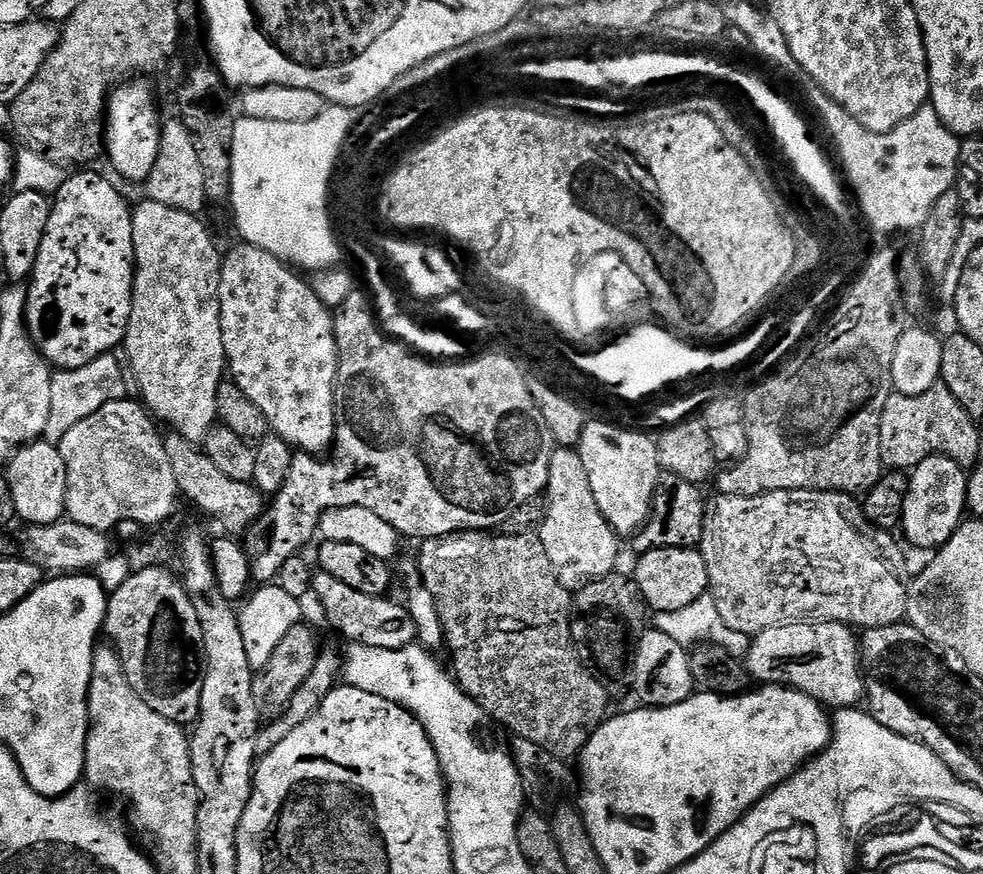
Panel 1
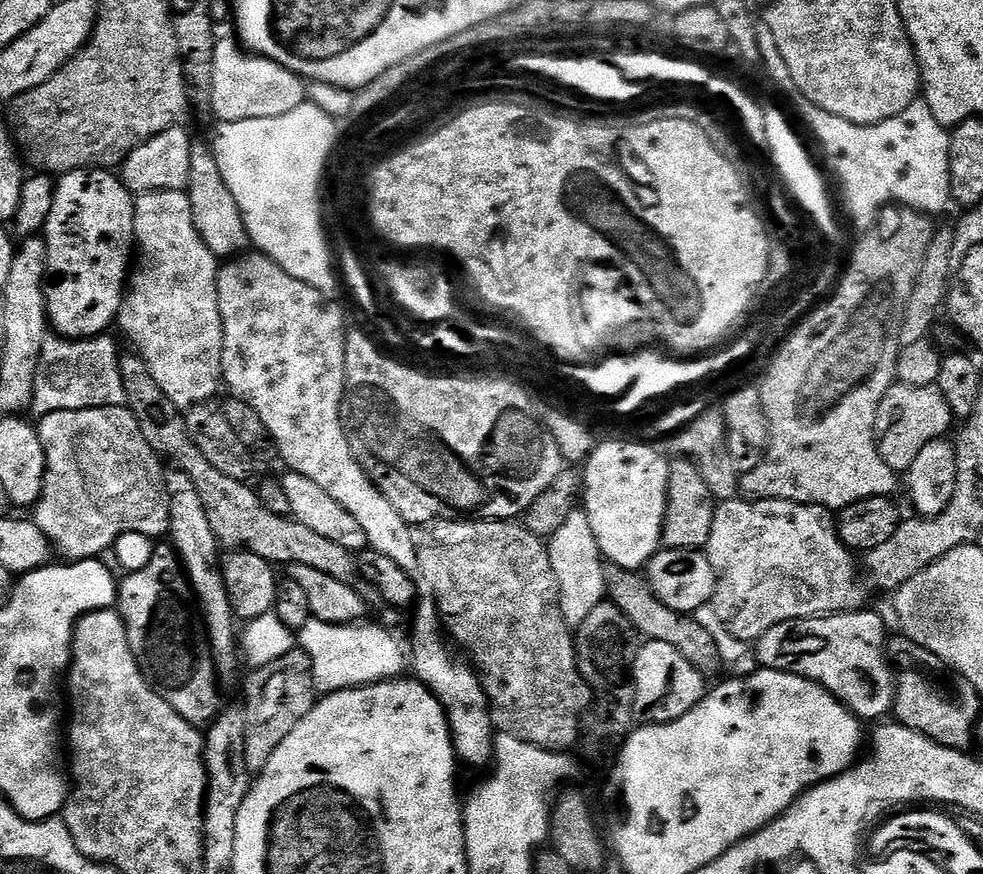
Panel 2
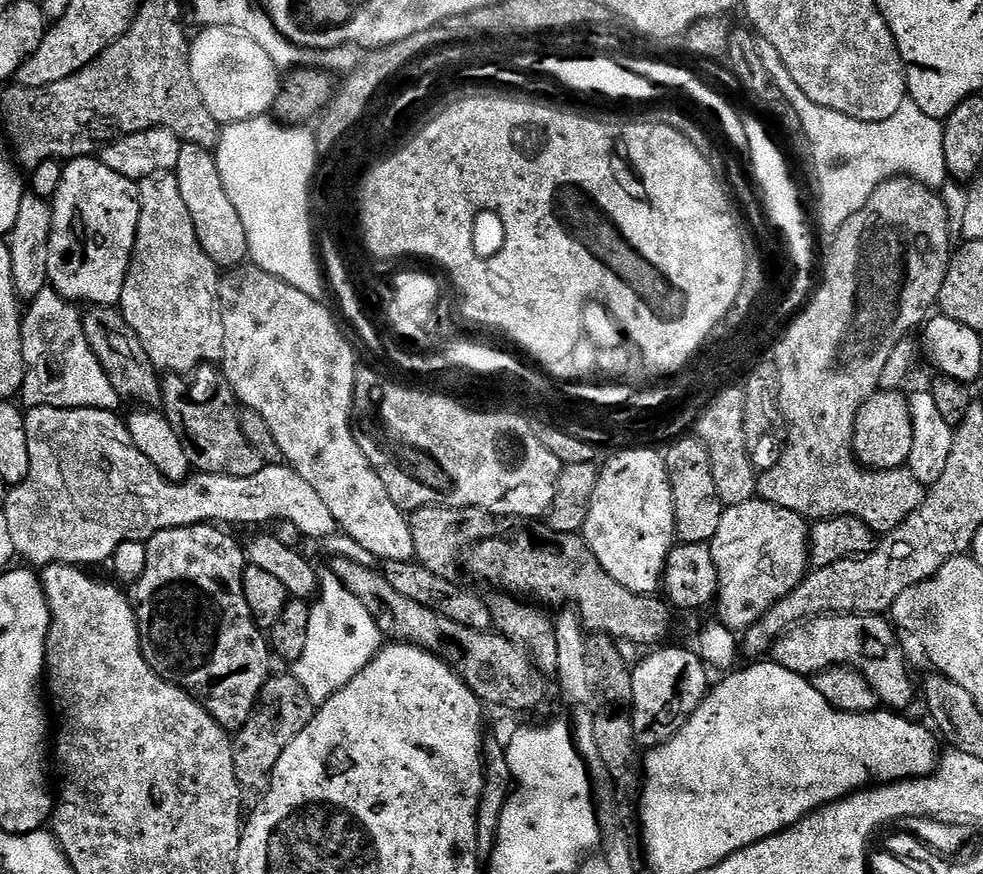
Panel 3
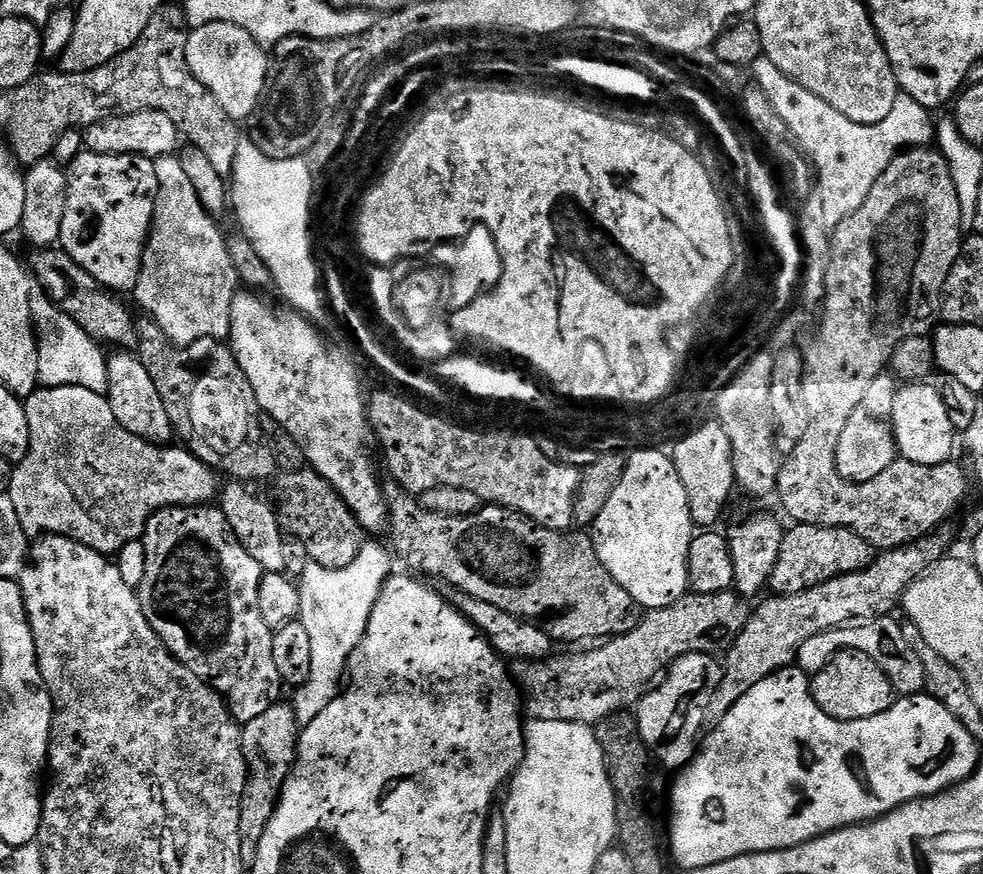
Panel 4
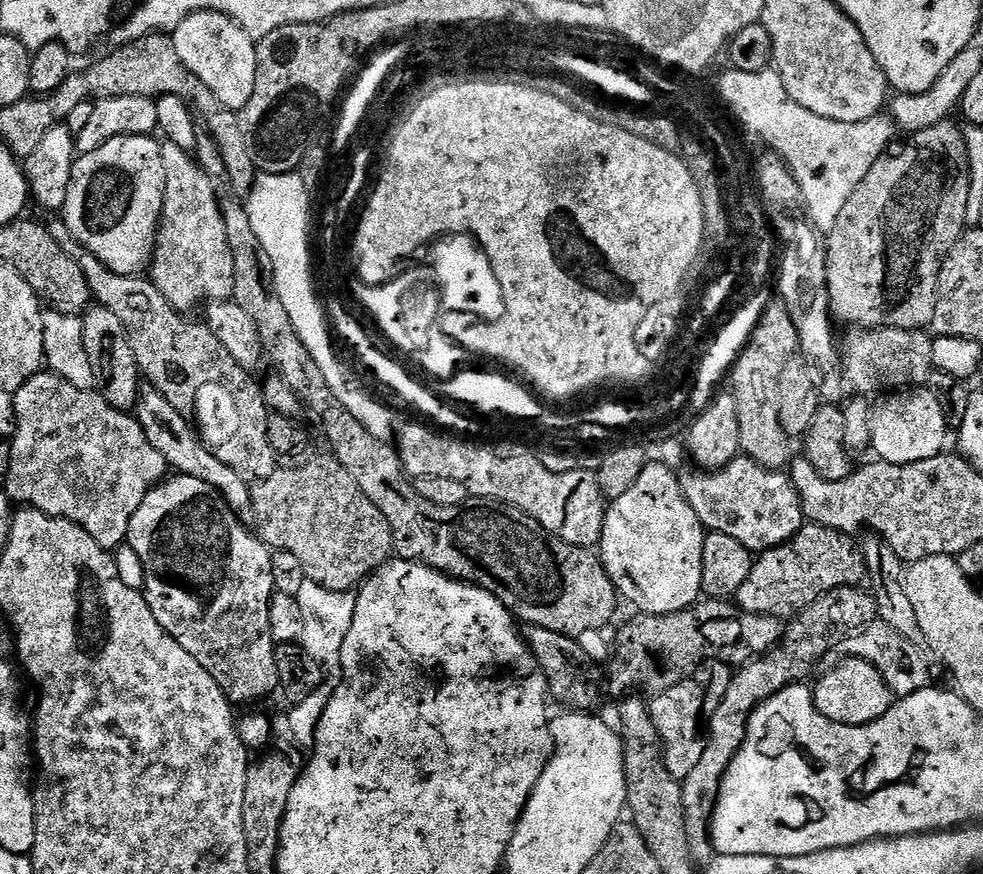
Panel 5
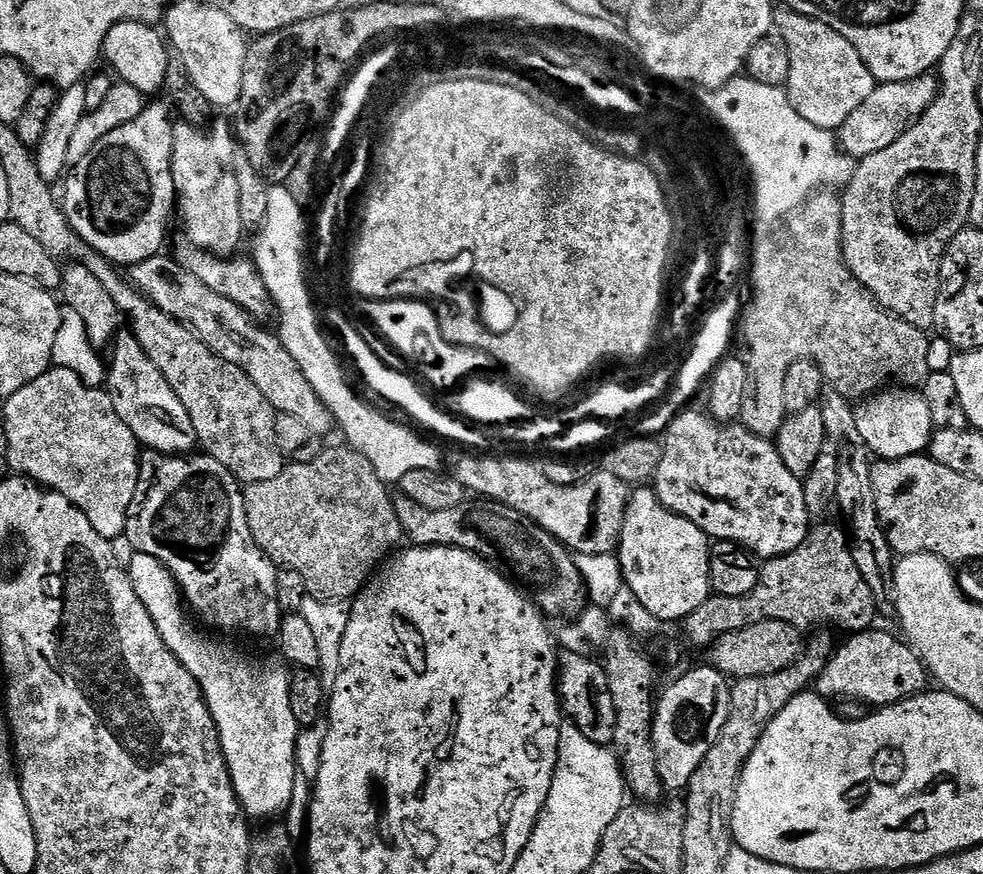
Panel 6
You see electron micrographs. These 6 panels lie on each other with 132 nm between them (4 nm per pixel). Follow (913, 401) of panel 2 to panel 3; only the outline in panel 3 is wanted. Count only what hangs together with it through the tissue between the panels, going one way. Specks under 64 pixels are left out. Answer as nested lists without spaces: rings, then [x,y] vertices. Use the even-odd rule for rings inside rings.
[[[878,390],[862,406],[856,415],[856,429],[852,435],[852,450],[856,459],[865,468],[874,472],[885,472],[903,468],[910,458],[914,446],[912,405],[903,391]]]

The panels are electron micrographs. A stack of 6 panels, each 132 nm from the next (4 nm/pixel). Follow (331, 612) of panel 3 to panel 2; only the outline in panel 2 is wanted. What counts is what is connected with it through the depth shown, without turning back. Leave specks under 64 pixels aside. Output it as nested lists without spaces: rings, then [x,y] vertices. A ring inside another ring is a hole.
[[[313,619],[300,630],[300,646],[311,658],[319,693],[339,692],[342,689],[363,688],[379,680],[394,680],[406,672],[406,648],[383,626],[369,622],[330,624]]]

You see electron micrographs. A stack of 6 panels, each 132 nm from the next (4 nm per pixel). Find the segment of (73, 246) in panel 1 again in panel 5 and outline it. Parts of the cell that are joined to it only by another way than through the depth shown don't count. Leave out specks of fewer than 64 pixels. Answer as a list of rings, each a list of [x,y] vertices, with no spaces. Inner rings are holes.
[[[119,136],[110,142],[106,142],[106,146],[98,146],[98,150],[80,156],[72,165],[72,181],[66,194],[65,206],[62,209],[64,225],[68,227],[72,232],[72,237],[87,252],[94,254],[94,258],[101,260],[114,274],[140,276],[152,262],[152,252],[156,249],[156,229],[159,228],[160,218],[164,214],[164,191],[166,190],[166,170],[162,166],[162,144],[159,139],[157,140],[152,136]]]

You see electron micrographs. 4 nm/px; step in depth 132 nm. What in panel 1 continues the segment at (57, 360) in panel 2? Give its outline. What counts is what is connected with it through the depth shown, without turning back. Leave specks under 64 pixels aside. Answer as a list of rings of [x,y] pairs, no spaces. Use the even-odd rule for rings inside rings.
[[[109,354],[94,358],[94,362],[86,362],[86,366],[77,368],[62,368],[52,373],[50,418],[47,419],[43,439],[50,444],[59,445],[73,426],[78,426],[82,418],[90,418],[90,414],[98,414],[102,406],[115,400],[125,399],[129,395],[126,379],[126,368],[116,361],[115,355]]]

